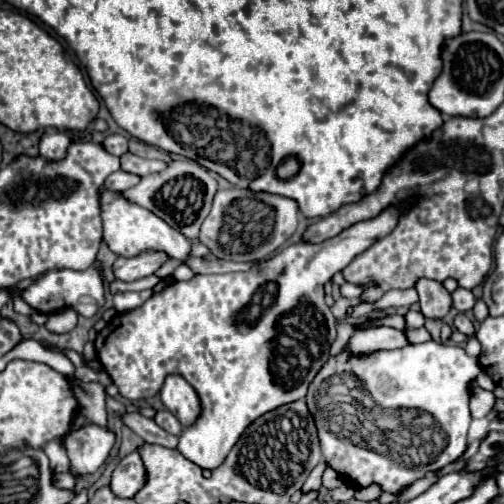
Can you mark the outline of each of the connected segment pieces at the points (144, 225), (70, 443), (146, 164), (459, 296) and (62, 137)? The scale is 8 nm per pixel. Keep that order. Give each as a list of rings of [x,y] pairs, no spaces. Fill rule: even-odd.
[[[103,189],[99,193],[99,207],[101,207],[101,219],[103,219],[103,241],[109,245],[109,249],[113,253],[117,253],[121,257],[135,257],[141,251],[157,249],[157,251],[165,251],[173,259],[181,259],[181,261],[187,259],[189,249],[191,249],[189,239],[183,233],[169,227],[155,213],[125,199],[123,193]]]
[[[87,423],[81,429],[67,433],[65,437],[65,449],[71,459],[71,467],[81,475],[99,471],[107,461],[113,445],[115,433],[109,427],[99,427],[95,423]]]
[[[125,153],[125,155],[121,155],[121,169],[145,177],[149,173],[163,171],[165,169],[165,161],[149,161],[149,159],[137,157],[133,153]]]
[[[459,287],[459,289],[453,293],[453,307],[455,307],[459,313],[465,313],[465,311],[473,309],[475,301],[477,301],[477,299],[473,297],[473,293],[471,293],[469,289]]]
[[[45,131],[39,143],[39,153],[47,161],[61,161],[67,155],[67,147],[71,145],[71,139],[61,131]]]

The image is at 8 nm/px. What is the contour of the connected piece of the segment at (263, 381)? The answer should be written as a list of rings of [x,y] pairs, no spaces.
[[[409,203],[389,207],[377,217],[355,223],[337,237],[317,245],[303,241],[293,243],[273,257],[259,261],[249,271],[195,275],[189,281],[175,281],[167,285],[161,293],[149,297],[141,307],[117,313],[97,335],[95,349],[103,369],[117,385],[119,393],[131,401],[153,397],[161,389],[167,375],[179,373],[185,377],[201,399],[201,413],[191,427],[183,429],[177,449],[201,469],[213,471],[223,463],[249,423],[275,407],[305,397],[311,379],[329,359],[329,347],[337,337],[337,319],[325,303],[323,285],[333,277],[333,273],[347,267],[359,253],[389,235],[397,225],[399,213],[407,207]]]

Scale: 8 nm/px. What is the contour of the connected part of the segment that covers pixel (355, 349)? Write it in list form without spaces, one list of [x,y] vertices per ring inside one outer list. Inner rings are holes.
[[[383,325],[383,327],[369,327],[369,329],[357,331],[345,349],[357,355],[363,355],[363,353],[369,355],[379,349],[399,349],[405,345],[409,345],[409,339],[403,331]]]

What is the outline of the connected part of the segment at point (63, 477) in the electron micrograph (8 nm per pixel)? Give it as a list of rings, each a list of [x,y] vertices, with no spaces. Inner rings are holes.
[[[69,473],[54,474],[54,483],[60,489],[75,489],[76,480]]]

